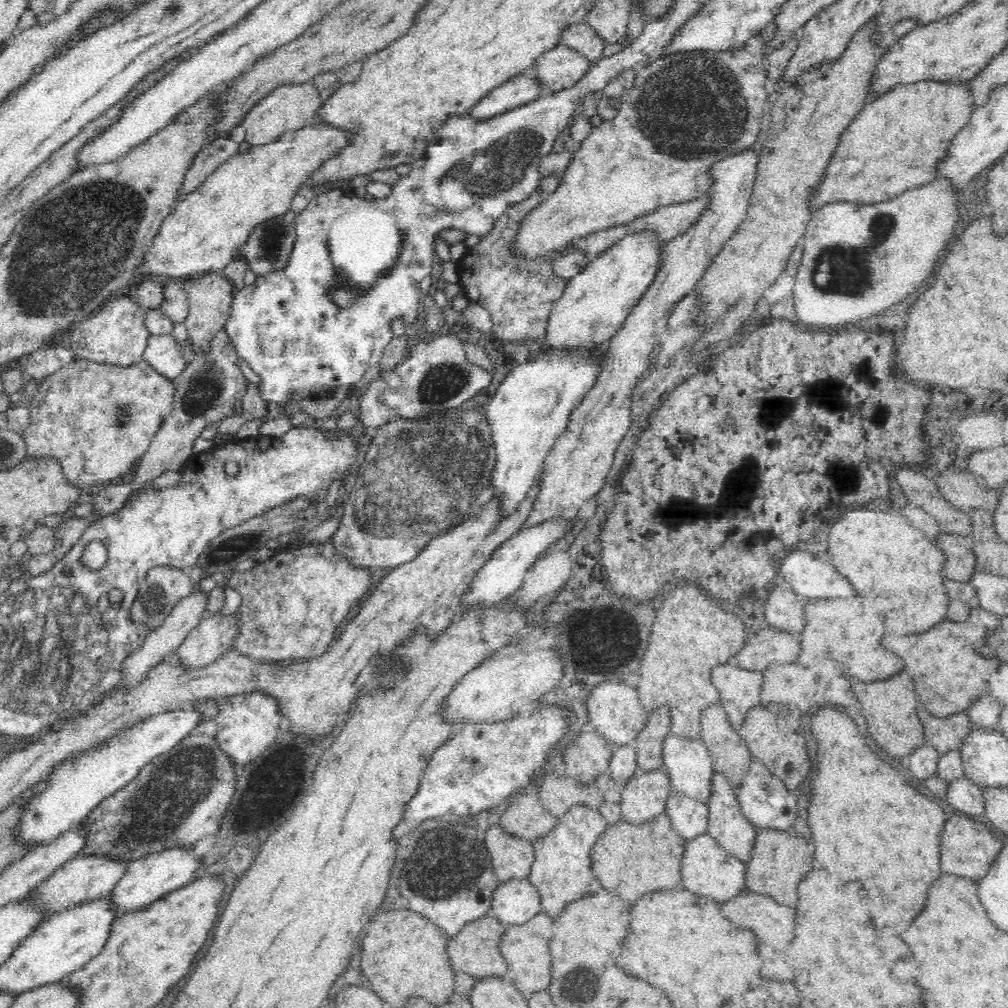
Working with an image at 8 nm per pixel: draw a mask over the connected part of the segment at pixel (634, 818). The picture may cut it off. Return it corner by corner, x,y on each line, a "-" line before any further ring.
663,768
652,769
642,776
632,775
622,787
622,816
628,823
639,825
664,813
669,788
669,776

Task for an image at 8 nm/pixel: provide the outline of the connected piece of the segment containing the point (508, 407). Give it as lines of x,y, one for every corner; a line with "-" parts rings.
539,350
526,363
514,366
496,388
486,410
495,448
495,460
488,478
502,519
516,512
539,481
545,456
565,431
571,410
592,388
600,372
599,354
600,351
594,354
578,352
571,358
563,350

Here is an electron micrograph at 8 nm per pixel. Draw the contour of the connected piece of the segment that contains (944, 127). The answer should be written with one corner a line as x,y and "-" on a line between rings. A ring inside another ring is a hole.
924,80
916,84
900,84
874,102
866,103
840,133
836,150
823,172
824,178
812,190
808,200
810,208
836,200
862,204
887,201
904,191
913,190
914,186
926,185
934,180
935,164
945,155
953,136
970,120
973,110
971,96
962,81
940,83

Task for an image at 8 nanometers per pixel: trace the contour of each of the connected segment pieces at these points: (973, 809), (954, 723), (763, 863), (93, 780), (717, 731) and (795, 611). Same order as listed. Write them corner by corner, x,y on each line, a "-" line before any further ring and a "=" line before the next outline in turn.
962,776
949,781
946,800
950,806
961,811
962,814
978,818
984,812
982,791
982,787
973,780
=
920,706
916,714
923,726
926,744
934,747
940,754
959,750
965,734
972,726
969,716
963,712
940,718
=
756,828
753,847
745,863
745,886
754,892
768,894
778,904
795,909
798,903
798,880
810,870
812,852
806,840
790,834
790,830
=
191,708
164,711
163,713
161,712
150,718
141,720
128,728
123,728
114,736
104,739
92,748
68,755
53,766
54,768
50,770
50,774
44,780
38,781
35,785
28,787
19,798
14,800
19,801
20,804
17,821
11,830
11,840
15,844
19,842
19,846
27,846
27,848
31,846
33,849
62,836
64,832
68,832
68,830
83,822
87,814
96,805
99,805
108,796
114,794
124,785
127,785
134,777
138,776
142,767
148,764
155,756
168,752
178,741
195,731
200,722
202,722
202,713
194,711
=
718,704
708,706
708,712
702,710
701,714
702,732
700,732
700,738
703,739
705,745
708,747
713,770
716,773
725,775
728,778
728,782
732,786
736,786
740,778
742,778
745,768
748,768
748,763
751,761
750,751
748,751
742,737
730,724
727,714
=
786,586
769,590
762,606
762,619
767,620
772,628
788,632
802,630
802,600

